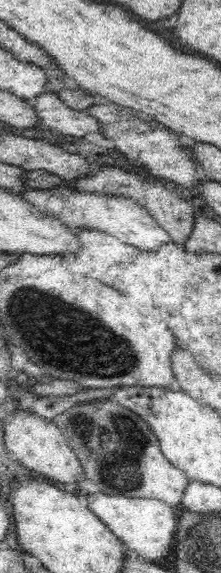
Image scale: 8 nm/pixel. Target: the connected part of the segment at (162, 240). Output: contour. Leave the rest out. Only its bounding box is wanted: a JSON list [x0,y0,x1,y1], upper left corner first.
[19,185,173,252]

